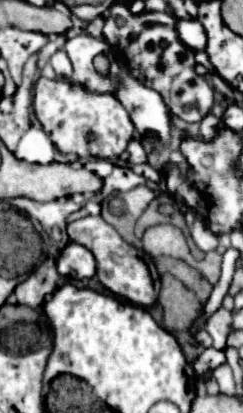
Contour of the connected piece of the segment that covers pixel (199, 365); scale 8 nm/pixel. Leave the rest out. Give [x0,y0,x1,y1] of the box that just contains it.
[194,347,226,377]

